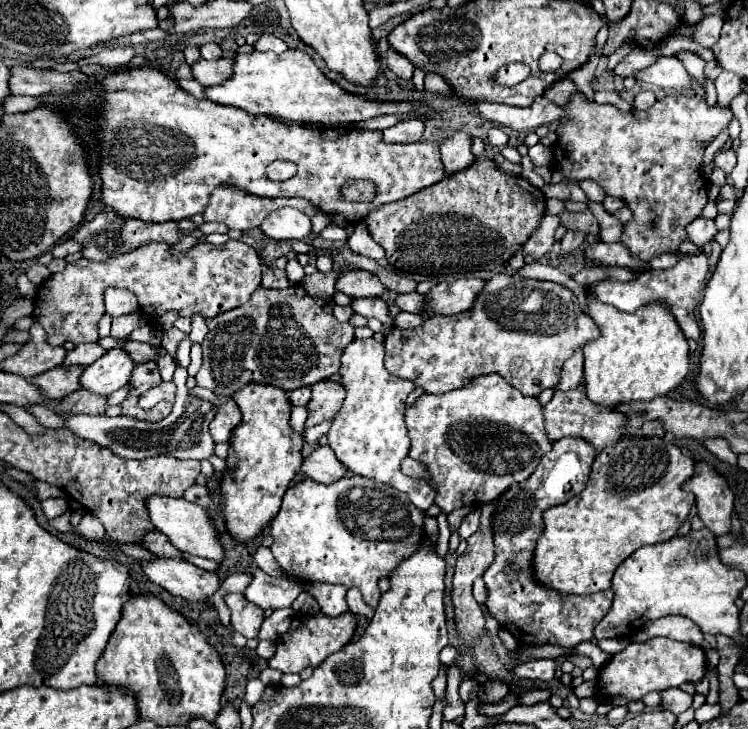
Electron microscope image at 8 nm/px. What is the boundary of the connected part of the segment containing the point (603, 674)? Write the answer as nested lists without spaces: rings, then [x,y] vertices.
[[[654,637],[646,643],[630,643],[624,651],[616,653],[608,665],[600,669],[600,695],[606,701],[612,697],[624,697],[638,701],[650,691],[662,691],[668,687],[680,687],[682,683],[698,683],[706,673],[704,651],[690,643],[672,641],[668,637]]]

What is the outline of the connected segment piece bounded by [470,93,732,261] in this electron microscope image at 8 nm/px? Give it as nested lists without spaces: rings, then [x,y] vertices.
[[[582,93],[572,95],[566,105],[556,105],[546,95],[540,95],[528,107],[510,107],[502,103],[472,103],[470,111],[480,119],[521,132],[528,132],[542,124],[556,121],[558,140],[554,145],[554,159],[556,159],[554,169],[560,169],[560,173],[568,181],[582,181],[582,179],[596,181],[606,191],[606,195],[620,199],[632,211],[632,219],[624,223],[620,243],[630,251],[632,257],[642,261],[652,261],[662,253],[676,253],[680,249],[680,243],[688,241],[686,225],[702,213],[708,201],[706,195],[708,181],[698,171],[706,143],[710,143],[722,129],[726,129],[728,121],[732,119],[730,109],[720,109],[718,105],[708,107],[704,97],[688,97],[688,95],[670,95],[656,101],[646,111],[632,109],[628,113],[618,111],[612,105],[598,105],[586,99]]]

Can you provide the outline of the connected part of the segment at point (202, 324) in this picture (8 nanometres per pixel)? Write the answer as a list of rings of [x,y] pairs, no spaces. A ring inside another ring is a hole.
[[[194,315],[194,317],[192,317],[192,333],[190,333],[190,341],[192,341],[192,343],[202,343],[206,331],[208,331],[208,329],[206,329],[206,319],[200,317],[200,315]]]

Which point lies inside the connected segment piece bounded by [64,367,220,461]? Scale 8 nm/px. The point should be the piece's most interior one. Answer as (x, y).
(184, 434)

